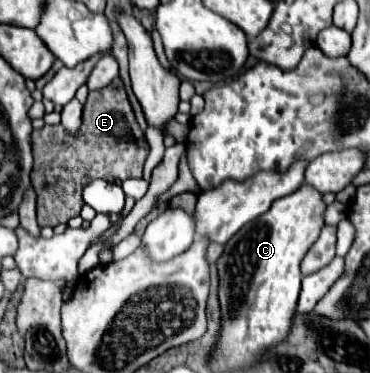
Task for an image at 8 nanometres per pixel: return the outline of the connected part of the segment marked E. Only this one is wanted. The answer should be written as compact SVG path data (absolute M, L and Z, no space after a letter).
M117 77L111 87L105 87L103 91L89 93L89 99L83 107L83 125L77 135L67 135L61 125L45 125L39 131L33 131L31 135L33 145L33 183L37 191L37 221L41 227L49 225L55 227L59 223L67 223L71 217L79 215L79 191L81 191L81 179L127 179L127 177L141 177L143 175L143 163L149 155L149 143L139 129L139 123L135 119L135 113L131 109L131 103L125 93L123 81Z

